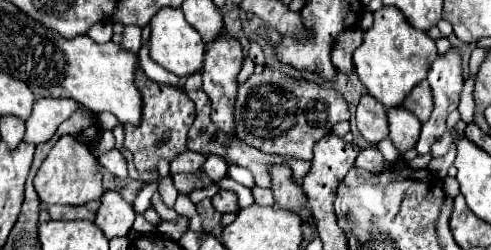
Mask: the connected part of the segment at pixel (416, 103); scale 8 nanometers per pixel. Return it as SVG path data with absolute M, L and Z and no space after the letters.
M419 82L411 94L405 98L403 106L407 110L411 110L421 122L429 120L429 114L433 110L433 98L431 98L431 92L429 92L429 84L427 82Z

